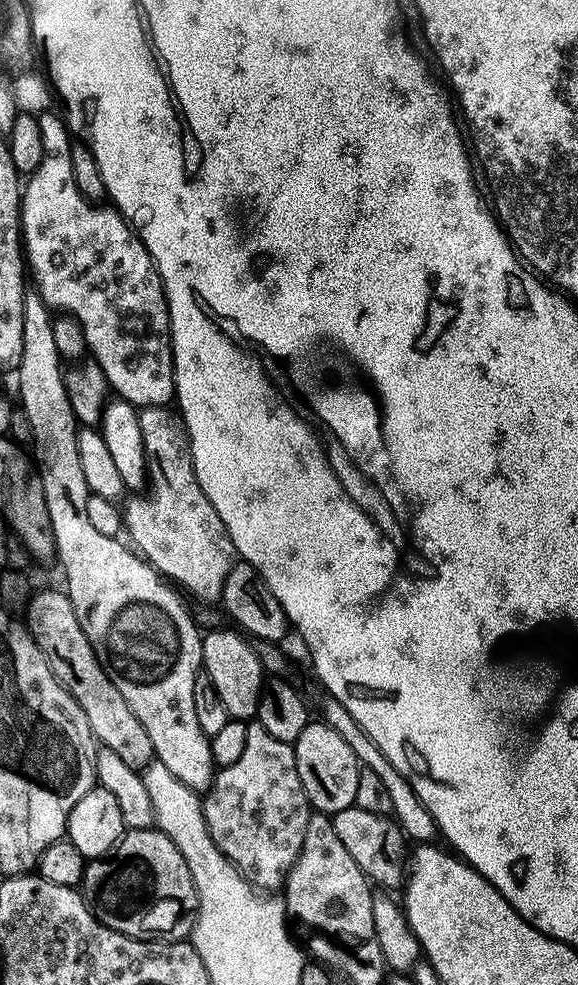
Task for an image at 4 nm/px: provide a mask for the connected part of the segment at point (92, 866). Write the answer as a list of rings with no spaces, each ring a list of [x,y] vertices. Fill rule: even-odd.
[[[148,828],[140,829],[140,836],[132,832],[132,840],[121,839],[111,853],[99,858],[92,858],[85,863],[82,877],[82,895],[88,908],[110,930],[118,930],[127,936],[133,936],[142,927],[143,914],[138,910],[143,904],[155,904],[160,896],[184,896],[187,910],[195,911],[196,887],[190,874],[190,866],[184,867],[184,884],[180,884],[180,859],[172,848],[168,848],[170,837],[160,840],[160,856],[152,856],[152,836],[148,836]],[[176,864],[176,868],[172,868]],[[148,870],[148,893],[144,886],[144,872]]]

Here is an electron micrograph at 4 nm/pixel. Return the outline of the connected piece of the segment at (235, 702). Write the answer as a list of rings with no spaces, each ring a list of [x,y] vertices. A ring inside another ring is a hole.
[[[220,628],[217,632],[204,636],[202,668],[210,682],[214,682],[214,690],[218,690],[218,698],[222,698],[222,706],[226,706],[229,717],[236,719],[237,716],[238,719],[244,720],[243,722],[248,722],[257,715],[260,707],[266,673],[260,664],[257,649],[252,644],[248,645],[249,641],[239,631],[236,632],[227,632],[226,629]]]

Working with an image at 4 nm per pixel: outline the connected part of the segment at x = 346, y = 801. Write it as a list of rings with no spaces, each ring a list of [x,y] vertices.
[[[331,730],[312,731],[302,733],[294,745],[298,778],[308,796],[309,805],[317,813],[335,814],[355,805],[362,765],[341,734]]]

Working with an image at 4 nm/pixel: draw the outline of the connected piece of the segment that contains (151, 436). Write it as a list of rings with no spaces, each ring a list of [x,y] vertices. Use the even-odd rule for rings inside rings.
[[[165,406],[139,409],[138,423],[144,443],[146,476],[150,481],[150,487],[147,489],[148,496],[133,495],[136,497],[128,505],[123,505],[122,524],[126,529],[126,536],[128,532],[127,539],[161,576],[181,589],[186,588],[194,597],[204,602],[219,603],[224,583],[232,575],[232,565],[237,563],[238,553],[232,544],[230,534],[224,528],[222,518],[218,518],[214,506],[205,498],[198,486],[192,465],[188,430],[184,427],[184,421],[171,407]]]

